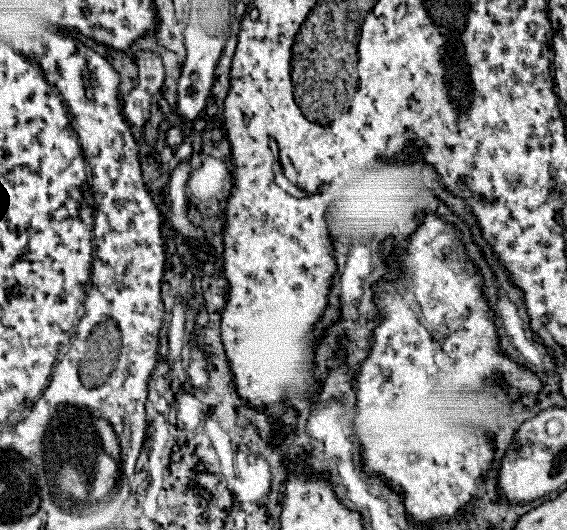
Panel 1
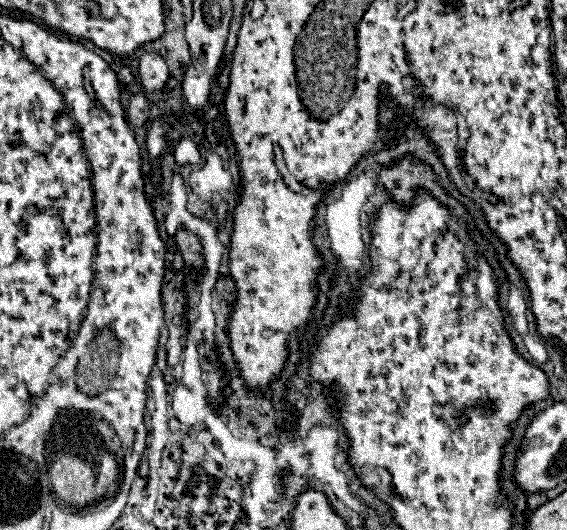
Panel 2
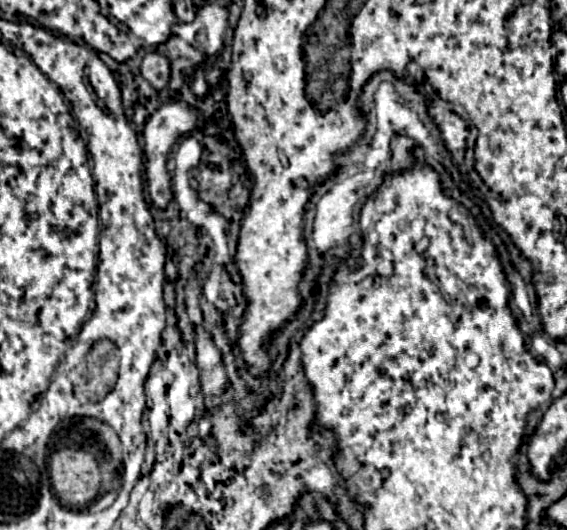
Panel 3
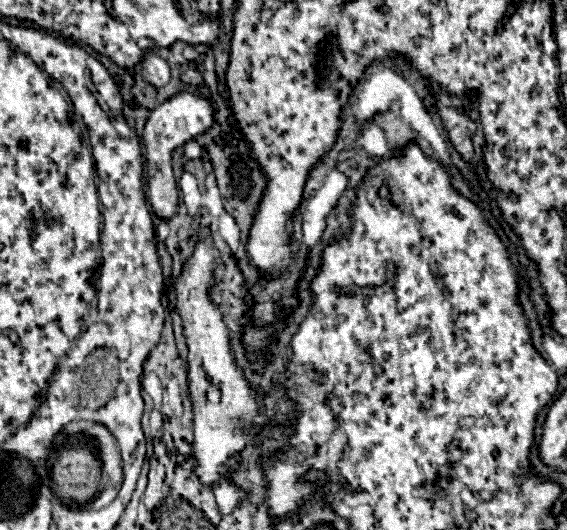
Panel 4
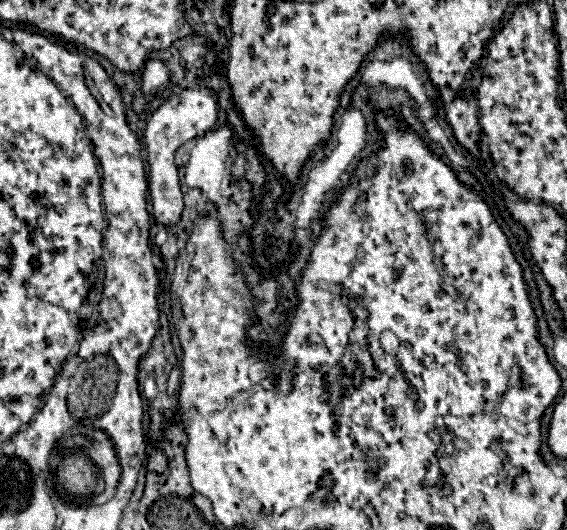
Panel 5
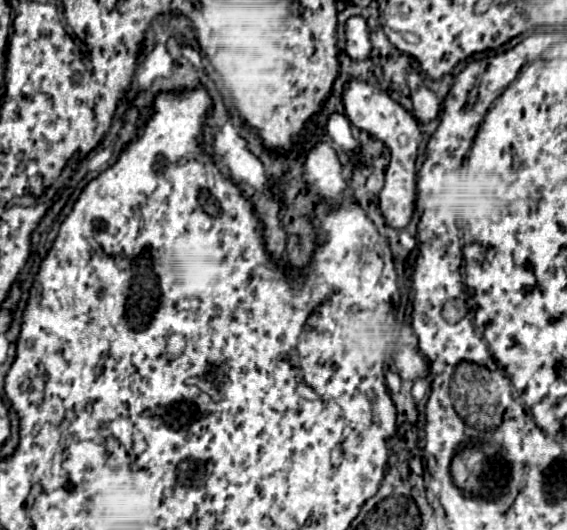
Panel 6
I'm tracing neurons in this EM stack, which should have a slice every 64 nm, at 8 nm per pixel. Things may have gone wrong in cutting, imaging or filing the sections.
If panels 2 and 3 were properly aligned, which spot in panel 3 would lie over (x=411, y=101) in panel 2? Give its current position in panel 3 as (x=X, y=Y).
(x=411, y=101)

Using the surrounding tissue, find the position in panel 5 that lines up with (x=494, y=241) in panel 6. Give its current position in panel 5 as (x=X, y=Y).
(x=72, y=241)

